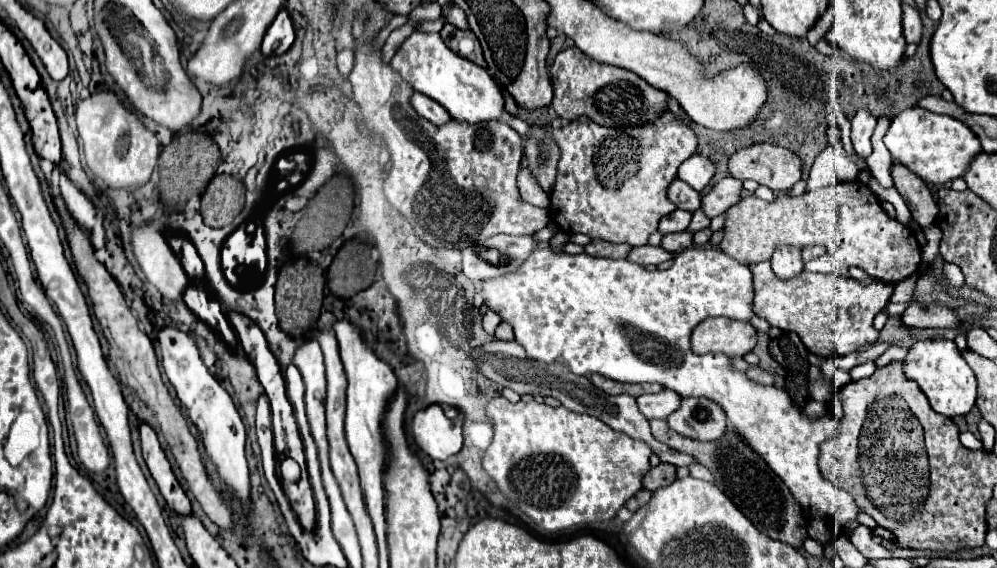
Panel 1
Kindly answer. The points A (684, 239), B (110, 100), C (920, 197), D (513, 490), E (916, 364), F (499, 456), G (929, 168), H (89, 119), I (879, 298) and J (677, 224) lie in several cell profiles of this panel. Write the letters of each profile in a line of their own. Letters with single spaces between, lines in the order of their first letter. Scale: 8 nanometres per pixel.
A
B H
C
D F
E
G
I
J

